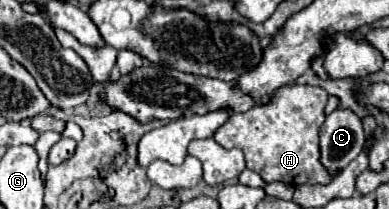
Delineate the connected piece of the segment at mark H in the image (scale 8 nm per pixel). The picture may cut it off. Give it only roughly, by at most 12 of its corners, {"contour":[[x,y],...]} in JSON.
{"contour":[[285,85],[231,113],[213,139],[267,183],[329,183],[329,95]]}

